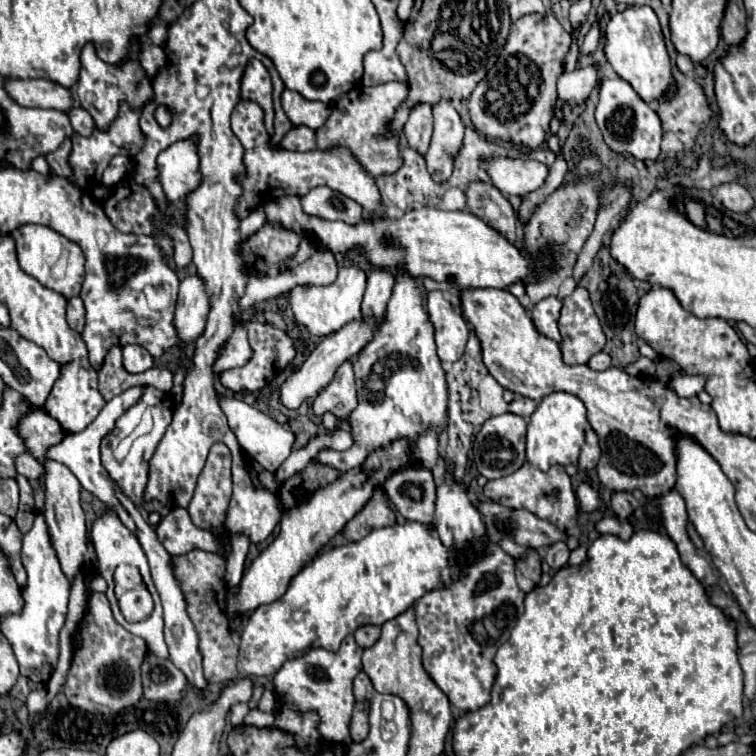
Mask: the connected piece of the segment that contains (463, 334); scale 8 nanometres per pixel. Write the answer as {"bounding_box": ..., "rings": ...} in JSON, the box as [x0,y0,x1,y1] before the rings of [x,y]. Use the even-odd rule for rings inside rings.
{"bounding_box":[428,291,468,361],"rings":[[[440,291],[428,293],[428,319],[434,325],[436,331],[436,345],[438,345],[438,357],[442,361],[458,361],[464,353],[466,341],[468,341],[468,325],[462,317],[462,313],[444,299]]]}

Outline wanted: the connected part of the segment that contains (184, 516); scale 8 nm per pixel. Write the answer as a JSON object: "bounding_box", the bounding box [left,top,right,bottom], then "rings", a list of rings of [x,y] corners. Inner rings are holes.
{"bounding_box":[156,507,230,557],"rings":[[[182,507],[172,509],[158,525],[156,535],[162,541],[164,549],[170,555],[184,555],[192,547],[200,547],[204,551],[220,551],[228,557],[230,543],[220,543],[210,531],[200,531],[192,525],[188,511]]]}

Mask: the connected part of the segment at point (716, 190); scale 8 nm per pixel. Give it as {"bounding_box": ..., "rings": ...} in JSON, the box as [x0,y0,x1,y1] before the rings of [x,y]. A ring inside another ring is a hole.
{"bounding_box":[710,183,754,213],"rings":[[[722,183],[718,187],[712,187],[710,195],[716,197],[730,211],[746,213],[748,209],[754,207],[754,201],[752,201],[748,189],[742,187],[742,185],[738,185],[738,183]]]}

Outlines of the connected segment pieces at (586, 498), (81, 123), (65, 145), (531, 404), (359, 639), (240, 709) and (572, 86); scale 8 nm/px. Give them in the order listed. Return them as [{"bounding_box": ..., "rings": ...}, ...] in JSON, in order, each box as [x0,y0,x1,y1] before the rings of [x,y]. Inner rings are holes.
[{"bounding_box":[576,483,600,511],"rings":[[[582,483],[576,489],[576,495],[578,495],[578,501],[580,501],[582,511],[594,511],[600,505],[600,495],[588,483]]]},{"bounding_box":[68,107,94,133],"rings":[[[76,107],[76,109],[70,109],[68,113],[70,117],[70,123],[72,123],[72,129],[76,133],[88,133],[88,127],[94,125],[94,119],[88,115],[88,111],[84,111],[82,107]]]},{"bounding_box":[44,137,72,179],"rings":[[[66,137],[56,151],[44,155],[44,159],[46,159],[48,165],[50,165],[50,169],[52,169],[56,175],[64,177],[64,179],[72,173],[72,169],[68,167],[68,151],[70,151],[70,147],[72,147],[72,145],[70,145],[70,139]]]},{"bounding_box":[508,395,536,419],"rings":[[[516,395],[514,401],[508,405],[510,413],[516,413],[516,415],[520,415],[524,419],[530,419],[534,409],[536,409],[536,401],[528,399],[528,397],[522,397],[522,395]]]},{"bounding_box":[354,625,380,649],"rings":[[[376,625],[360,627],[360,629],[356,629],[356,633],[354,633],[354,639],[356,639],[356,643],[358,643],[362,649],[372,647],[372,645],[378,641],[378,637],[380,637],[380,627],[376,627]]]},{"bounding_box":[230,703,250,727],"rings":[[[238,703],[236,707],[232,707],[232,711],[230,711],[230,723],[234,725],[234,727],[238,727],[238,725],[242,725],[242,721],[244,721],[244,717],[246,717],[246,713],[248,713],[250,709],[248,709],[248,705],[244,705],[244,703]]]},{"bounding_box":[558,63,600,107],"rings":[[[596,63],[578,67],[570,73],[562,73],[562,77],[558,79],[558,97],[560,97],[562,105],[574,107],[574,105],[586,103],[594,91],[598,73],[600,73],[600,67]]]}]

